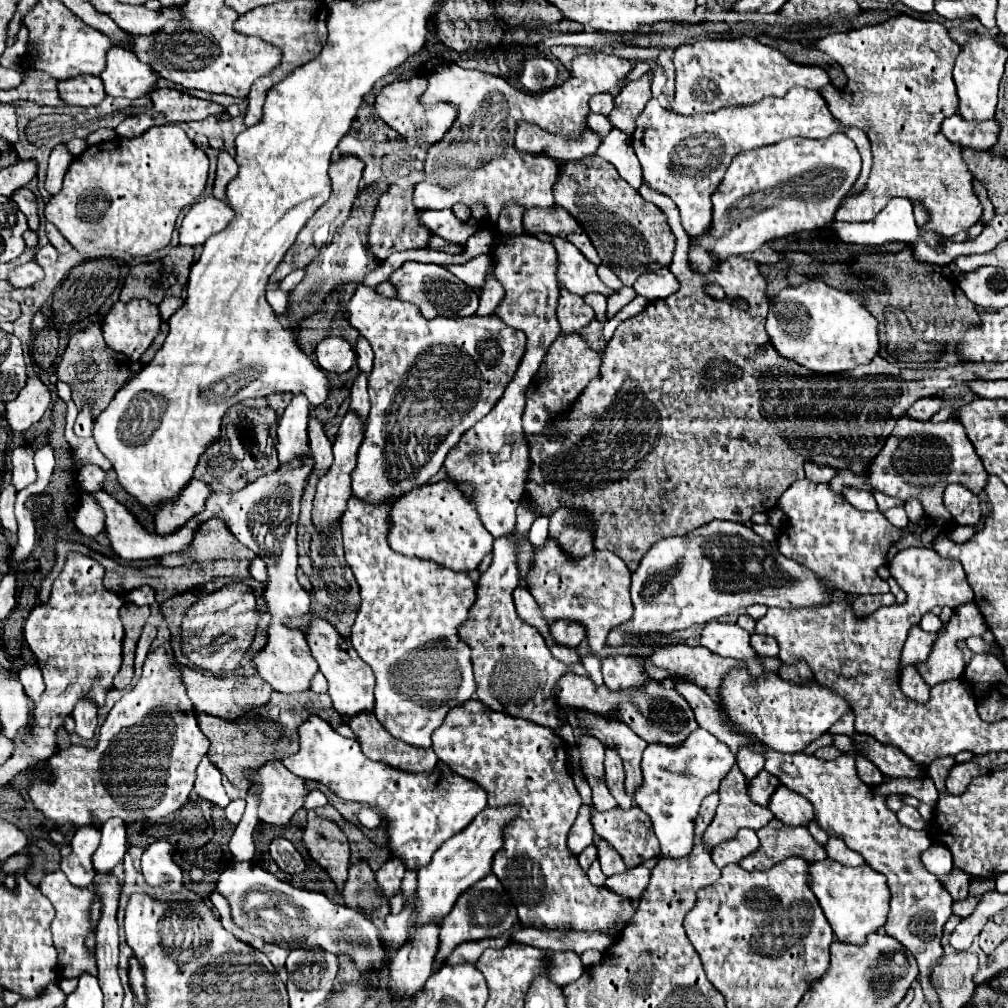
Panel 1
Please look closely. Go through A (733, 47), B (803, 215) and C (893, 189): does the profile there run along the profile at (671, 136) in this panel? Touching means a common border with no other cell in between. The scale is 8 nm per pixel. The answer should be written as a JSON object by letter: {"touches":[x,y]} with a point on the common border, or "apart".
{"A":{"touches":[744,104]},"B":{"touches":[753,150]},"C":{"touches":[830,111]}}

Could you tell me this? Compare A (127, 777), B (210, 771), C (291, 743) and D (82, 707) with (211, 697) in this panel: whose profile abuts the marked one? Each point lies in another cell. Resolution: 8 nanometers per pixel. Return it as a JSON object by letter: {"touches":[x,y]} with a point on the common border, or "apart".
{"A":{"touches":[186,690]},"B":"apart","C":{"touches":[239,716]},"D":"apart"}

